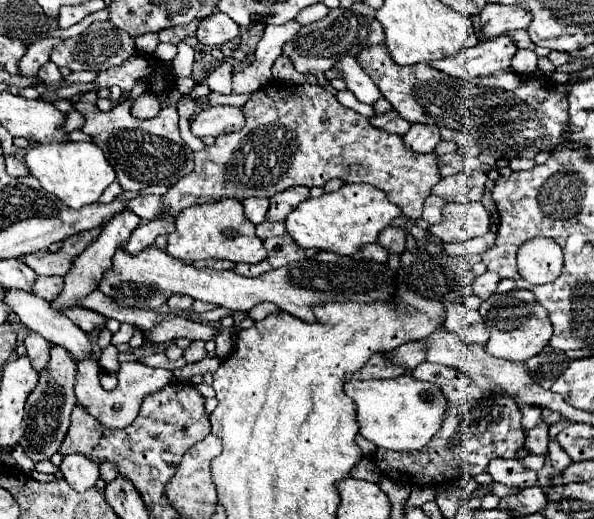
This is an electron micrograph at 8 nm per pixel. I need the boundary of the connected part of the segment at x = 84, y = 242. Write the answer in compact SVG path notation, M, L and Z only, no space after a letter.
M101 228L89 230L89 232L79 232L77 236L71 236L69 240L63 242L59 252L33 252L29 256L21 256L29 268L33 268L41 276L67 276L75 258L99 236Z

